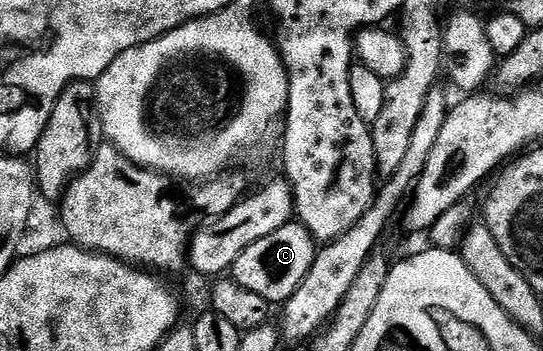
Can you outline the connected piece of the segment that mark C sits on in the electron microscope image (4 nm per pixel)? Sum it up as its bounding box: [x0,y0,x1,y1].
[232,221,316,305]

